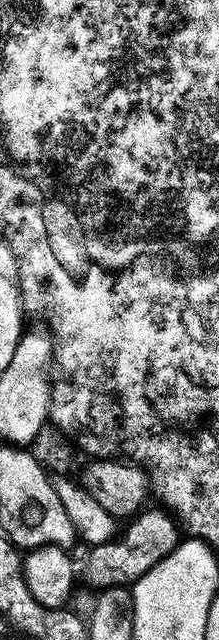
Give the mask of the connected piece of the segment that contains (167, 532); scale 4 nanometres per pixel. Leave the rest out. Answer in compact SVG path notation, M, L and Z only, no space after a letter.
M147 507L127 523L131 524L123 530L122 536L115 535L89 549L90 553L86 556L86 580L94 590L132 586L141 576L148 574L156 562L168 558L168 554L176 550L180 543L179 521L169 511L158 508Z

